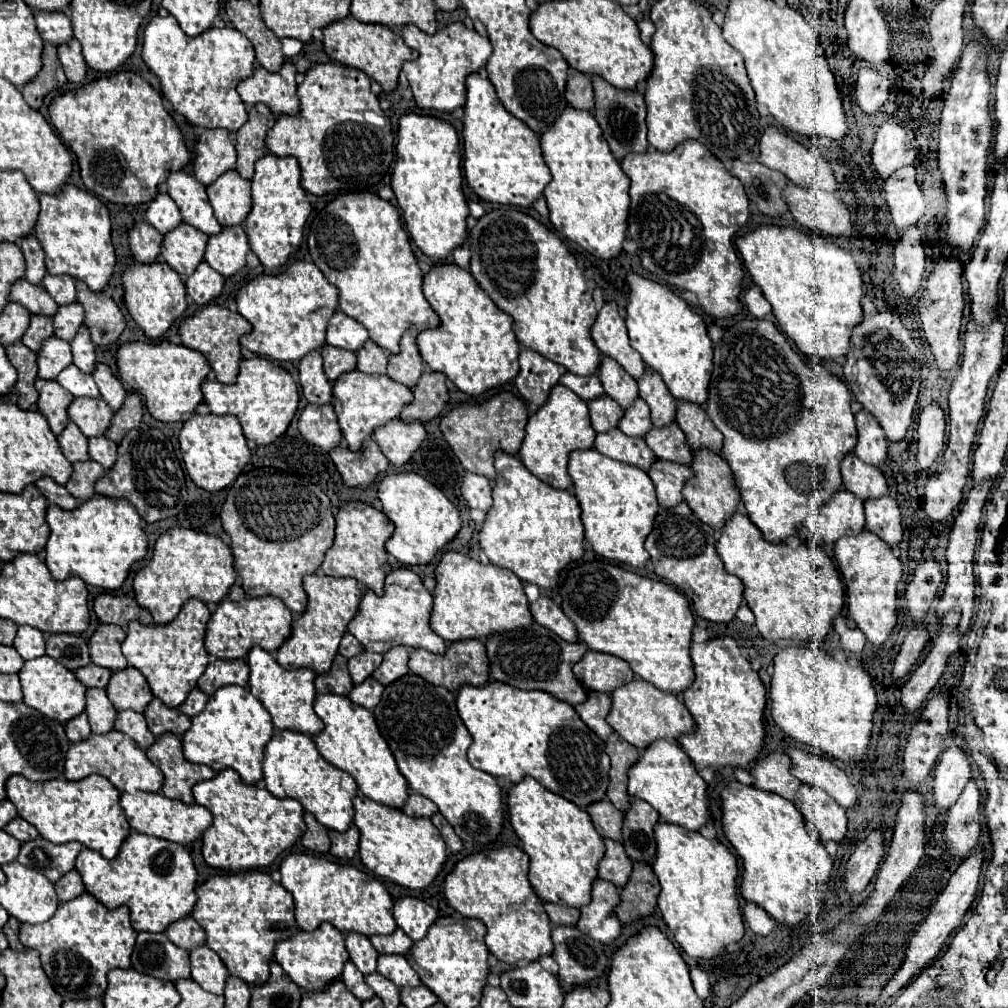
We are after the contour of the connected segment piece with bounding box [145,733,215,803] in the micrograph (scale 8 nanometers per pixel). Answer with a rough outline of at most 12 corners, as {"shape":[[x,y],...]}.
{"shape":[[159,735],[145,753],[165,775],[163,795],[195,803],[191,787],[215,775],[185,759],[181,739]]}

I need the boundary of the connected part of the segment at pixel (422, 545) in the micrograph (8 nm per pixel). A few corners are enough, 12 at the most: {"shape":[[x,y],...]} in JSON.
{"shape":[[387,473],[377,497],[399,563],[431,563],[461,527],[419,473]]}

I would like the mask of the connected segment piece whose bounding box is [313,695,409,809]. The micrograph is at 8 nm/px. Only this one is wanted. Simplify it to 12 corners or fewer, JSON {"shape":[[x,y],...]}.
{"shape":[[317,695],[319,753],[365,797],[403,807],[409,787],[371,711]]}

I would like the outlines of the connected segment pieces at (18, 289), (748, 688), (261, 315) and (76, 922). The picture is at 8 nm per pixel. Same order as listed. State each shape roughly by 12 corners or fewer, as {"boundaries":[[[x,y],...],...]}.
{"boundaries":[[[27,279],[11,287],[11,301],[37,315],[53,315],[57,303]],[[731,637],[693,643],[697,769],[749,765],[765,685]],[[315,263],[243,285],[241,345],[299,361],[325,345],[337,311]],[[87,891],[19,927],[63,999],[101,999],[131,965],[125,905]]]}

